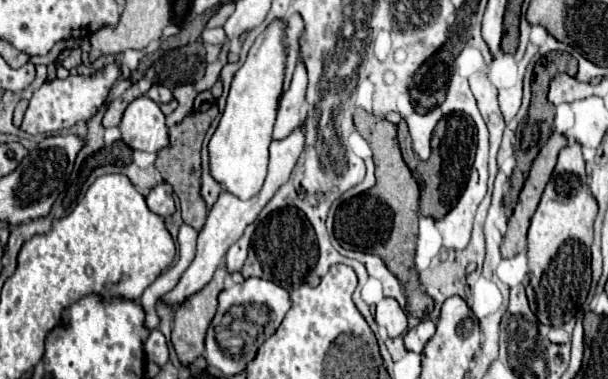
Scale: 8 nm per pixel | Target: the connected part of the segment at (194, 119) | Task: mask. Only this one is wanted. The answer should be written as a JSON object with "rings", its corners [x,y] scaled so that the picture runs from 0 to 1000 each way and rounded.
{"rings":[[[347,280],[340,296],[314,296],[314,301],[308,301],[294,327],[288,327],[281,338],[281,348],[278,348],[278,375],[281,380],[258,406],[258,427],[255,427],[255,443],[265,454],[265,475],[275,480],[298,528],[298,559],[301,559],[304,591],[314,591],[324,607],[337,591],[337,570],[340,570],[337,533],[327,517],[331,375],[334,375],[334,359],[340,348],[340,338],[347,332],[347,322],[350,322],[350,311],[357,301],[360,296],[357,296],[354,280]]]}

